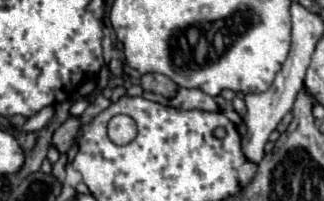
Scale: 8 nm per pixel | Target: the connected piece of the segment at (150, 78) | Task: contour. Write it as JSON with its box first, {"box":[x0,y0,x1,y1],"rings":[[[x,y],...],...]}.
{"box":[140,73,178,99],"rings":[[[158,73],[142,75],[142,83],[140,85],[142,85],[144,91],[158,93],[158,95],[162,95],[166,99],[172,99],[176,95],[176,91],[178,91],[178,85],[172,79],[164,77],[164,75],[158,75]]]}

